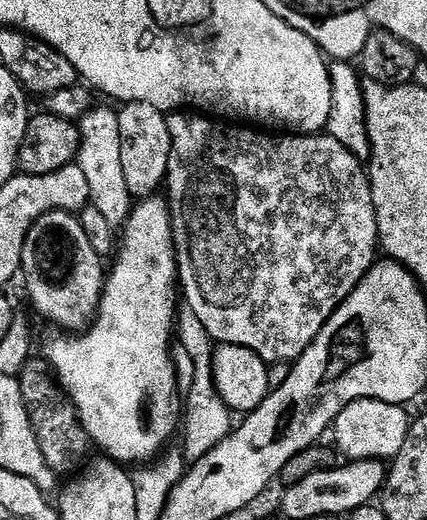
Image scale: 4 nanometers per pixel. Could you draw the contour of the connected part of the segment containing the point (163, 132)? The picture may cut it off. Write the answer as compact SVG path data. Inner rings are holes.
M127 102L118 113L118 135L122 135L122 171L133 198L143 199L159 194L168 180L172 146L165 110L150 107L150 103Z

